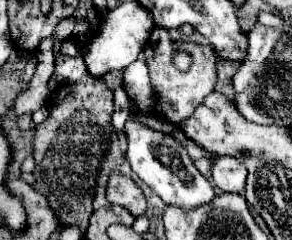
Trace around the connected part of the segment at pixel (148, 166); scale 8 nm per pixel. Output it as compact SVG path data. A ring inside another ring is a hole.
M133 118L125 124L125 134L129 138L129 148L125 152L127 162L131 164L133 172L151 188L155 190L161 200L169 206L177 206L183 210L195 210L199 206L205 206L207 202L213 202L217 196L215 188L203 178L203 174L193 166L193 160L187 156L187 152L171 138L171 134L155 132L151 128L145 128L137 124Z

